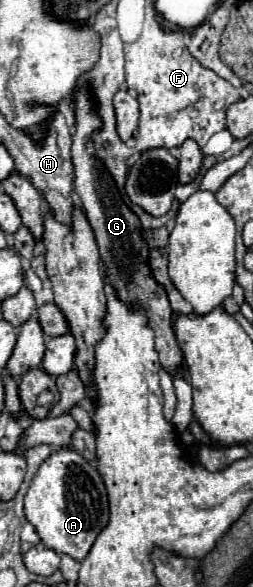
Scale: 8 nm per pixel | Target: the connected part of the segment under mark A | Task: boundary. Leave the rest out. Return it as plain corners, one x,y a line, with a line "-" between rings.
73,449
55,451
47,461
43,461
31,481
25,495
25,517
35,527
45,547
83,561
109,521
107,491
99,471

